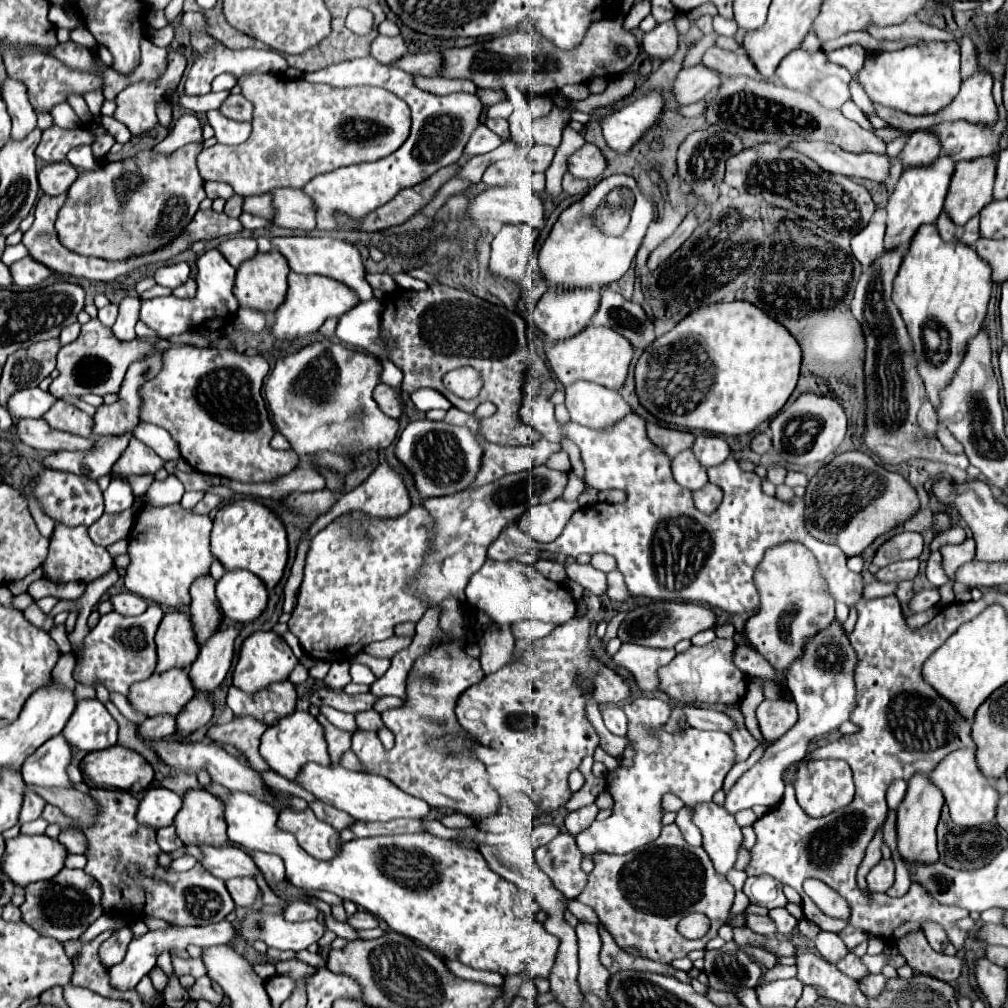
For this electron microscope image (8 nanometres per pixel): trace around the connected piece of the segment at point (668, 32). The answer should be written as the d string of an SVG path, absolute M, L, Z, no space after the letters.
M674 19L660 23L654 31L646 33L642 39L642 47L654 59L670 59L679 47L679 33Z

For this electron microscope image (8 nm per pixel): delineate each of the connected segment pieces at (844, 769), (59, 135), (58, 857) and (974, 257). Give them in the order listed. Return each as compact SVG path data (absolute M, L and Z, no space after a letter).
M804 761L794 767L794 779L792 785L796 789L796 799L800 807L810 815L810 817L824 817L832 811L838 811L846 807L852 799L852 771L846 761Z
M52 125L42 133L42 139L34 153L36 157L48 163L56 163L56 161L64 161L66 153L72 147L90 145L90 143L94 143L94 133L88 125L82 125L76 129L62 129L58 125Z
M18 835L6 841L2 869L20 887L54 877L62 867L68 851L48 835Z
M924 223L912 237L904 255L894 281L894 303L898 311L902 311L902 319L918 355L918 373L924 379L934 409L940 407L940 391L952 381L964 359L968 341L982 329L992 295L990 271L990 263L980 259L972 247L944 241L936 223Z

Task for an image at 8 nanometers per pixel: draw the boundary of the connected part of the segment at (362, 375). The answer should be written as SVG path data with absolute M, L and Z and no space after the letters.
M330 341L312 343L276 361L276 367L272 369L264 385L276 431L288 439L296 453L314 453L326 449L342 453L354 453L358 449L386 449L398 433L398 421L386 417L372 399L372 391L378 385L380 369L382 365L376 357L350 351L346 347L340 347L340 343Z

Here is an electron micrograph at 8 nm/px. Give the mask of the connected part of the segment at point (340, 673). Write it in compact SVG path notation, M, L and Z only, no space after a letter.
M336 661L330 665L330 671L324 679L324 683L330 689L344 689L350 683L350 673L348 673L348 661Z

